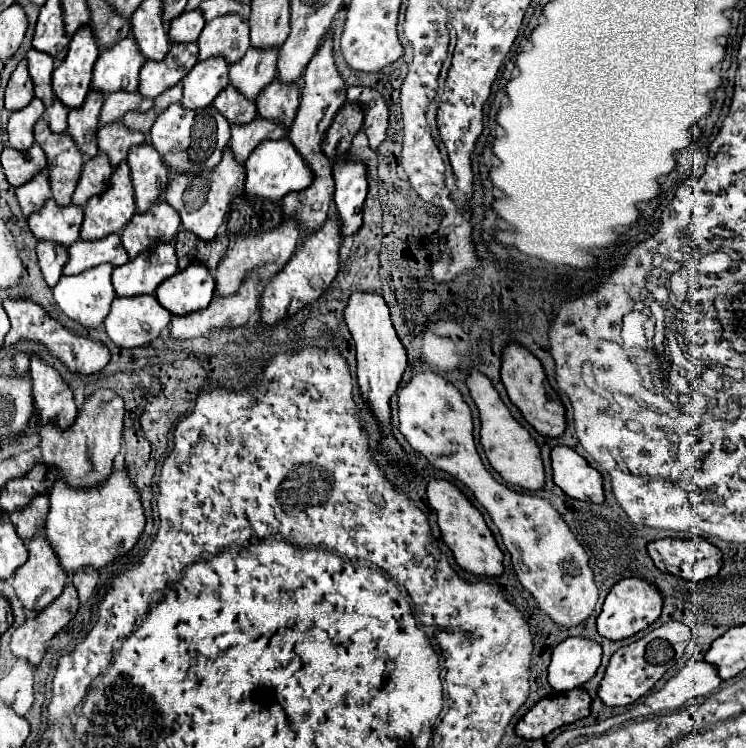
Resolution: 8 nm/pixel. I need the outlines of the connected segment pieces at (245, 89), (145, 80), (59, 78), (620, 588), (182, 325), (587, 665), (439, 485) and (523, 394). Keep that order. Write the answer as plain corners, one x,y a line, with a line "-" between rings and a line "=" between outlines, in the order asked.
249,48
247,54
235,66
229,66
231,86
237,92
241,92
247,100
255,100
259,96
259,92
275,80
275,74
277,74
277,50
273,50
271,54
259,54
259,50
=
173,44
163,62
145,62
139,78
139,94
143,98
157,98
167,88
181,82
181,78
197,64
197,44
=
87,26
79,28
71,38
65,60
53,72
53,92
67,108
73,110
83,106
97,54
99,50
91,30
87,30
=
625,578
623,582
617,582
607,594
603,610
597,616
597,632
607,640
625,640
653,624
661,614
661,606
661,594
655,590
655,586
643,582
641,578
=
247,278
247,282
243,282
243,290
239,290
239,294
235,294
231,298
213,298
209,308
199,310
199,314
187,314
183,318
173,316
171,326
169,326
169,336
171,336
171,340
187,340
187,338
205,336
213,330
239,328
249,322
249,318
253,316
257,306
259,306
259,278
=
567,638
557,644
549,664
549,684
555,692
579,688
589,682
601,664
601,646
587,638
=
431,480
427,486
427,498
431,508
437,512
437,524
441,528
443,542
455,556
455,562
469,574
475,576
501,576
503,574
503,552
499,550
491,530
487,528
481,512
459,492
459,488
445,480
=
509,344
503,350
503,364
501,364
501,380
507,388
511,402
521,410
523,418
541,434
549,438
559,438
565,434
567,420
565,420
565,406
559,394
549,386
545,370
541,362
523,346

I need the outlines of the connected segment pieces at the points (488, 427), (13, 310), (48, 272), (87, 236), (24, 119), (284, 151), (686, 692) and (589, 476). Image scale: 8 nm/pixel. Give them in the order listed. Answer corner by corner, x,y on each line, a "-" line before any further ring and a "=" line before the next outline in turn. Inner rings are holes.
471,372
467,378
467,386
471,390
471,396
479,408
479,418
481,418
481,446
487,454
489,464
501,474
501,478
509,484
515,484
523,490
543,490
545,488
545,470
543,470
543,460
537,442
533,436
511,416
509,408
503,404
501,396
493,388
487,376
479,372
=
21,298
21,300
5,300
3,306
5,306
5,312
7,312
9,320
11,320
11,330
9,330
7,338
5,338
5,348
13,348
17,342
39,342
55,358
59,358
69,370
73,370
73,372
77,372
81,376
97,374
107,366
109,350
101,342
71,334
67,328
63,328
59,322
55,322
39,304
=
43,244
43,246
37,246
37,258
39,258
39,266
41,266
47,286
53,288
55,282
59,282
59,278
61,278
63,266
69,260
69,252
63,250
61,246
=
121,162
103,194
91,198
85,206
85,218
81,224
83,240
101,240
109,234
119,234
135,216
133,184
127,162
=
33,98
33,102
29,106
25,106
19,112
13,112
9,116
9,124
7,124
7,134
9,134
9,146
25,152
33,146
33,126
35,122
43,116
45,106
41,100
=
287,138
267,140
267,142
259,144
251,152
251,158
247,158
245,170
247,170
245,194
247,196
257,196
257,198
263,198
263,200
271,200
271,202
279,202
285,194
303,190
311,184
311,170
301,160
301,154
293,150
293,146
=
691,658
687,666
675,674
665,686
649,696
645,696
639,704
635,704
629,712
621,714
617,722
643,718
649,714
657,714
661,710
675,710
681,708
685,702
711,694
721,684
721,678
715,674
715,668
703,660
=
557,446
551,452
553,460
553,480
555,484
571,498
603,504
603,478
601,474
587,464
583,456
567,446

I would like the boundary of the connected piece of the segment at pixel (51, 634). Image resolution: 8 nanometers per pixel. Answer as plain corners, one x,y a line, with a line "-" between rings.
67,584
63,594
51,602
47,612
27,618
27,622
15,630
11,638
11,654
15,658
25,658
33,666
39,666
47,652
47,644
69,626
77,608
77,590
73,584

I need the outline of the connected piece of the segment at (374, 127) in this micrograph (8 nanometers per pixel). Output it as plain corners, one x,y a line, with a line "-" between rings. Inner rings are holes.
351,86
351,88
347,88
347,102
361,106
361,110
365,114
361,130
367,134
371,150
377,150
377,146
385,140
387,118
389,118
387,104
385,104
383,96
373,88

